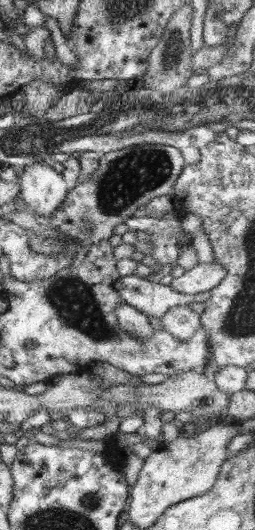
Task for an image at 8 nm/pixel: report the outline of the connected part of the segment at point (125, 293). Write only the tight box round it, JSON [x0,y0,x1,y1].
[114,275,209,320]

